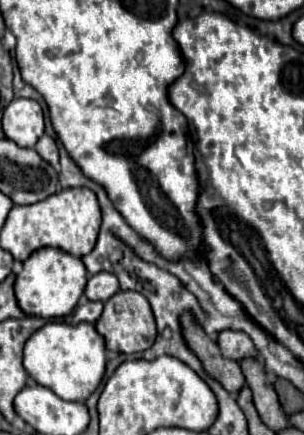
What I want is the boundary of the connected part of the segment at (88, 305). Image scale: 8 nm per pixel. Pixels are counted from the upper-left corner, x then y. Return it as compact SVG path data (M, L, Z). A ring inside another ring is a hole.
M83 298L81 304L73 310L69 320L71 320L71 324L81 324L81 322L95 324L97 318L101 316L101 310L103 310L103 302L93 302L93 300Z

